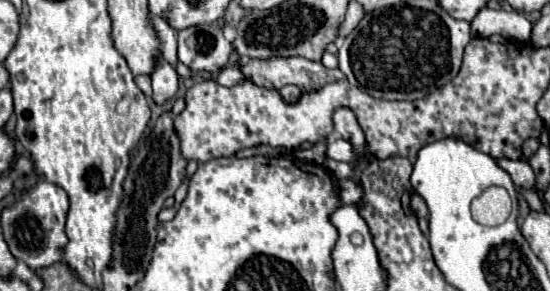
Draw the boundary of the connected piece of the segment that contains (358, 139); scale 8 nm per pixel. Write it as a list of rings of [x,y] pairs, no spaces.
[[[347,106],[335,108],[335,112],[333,112],[333,128],[341,138],[353,142],[353,146],[355,146],[355,150],[359,154],[365,152],[365,134],[363,134],[355,114],[351,112],[351,108],[347,108]]]

